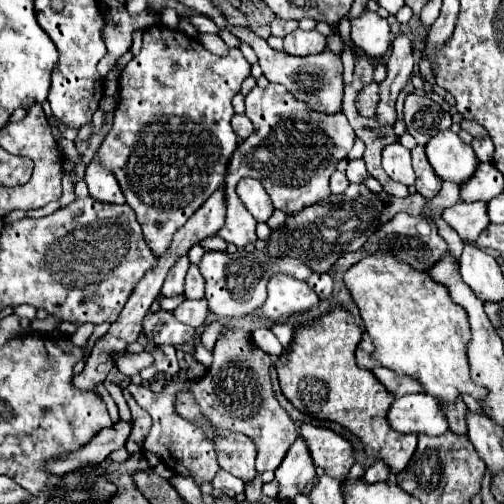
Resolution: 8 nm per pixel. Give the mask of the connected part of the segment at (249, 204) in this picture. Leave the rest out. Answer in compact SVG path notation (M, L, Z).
M243 178L237 184L237 196L245 204L245 208L253 214L257 222L267 222L269 216L273 214L273 204L267 192L263 190L259 180L253 178Z

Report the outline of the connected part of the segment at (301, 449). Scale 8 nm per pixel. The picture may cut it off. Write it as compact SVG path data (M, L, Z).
M303 438L289 448L281 466L275 470L275 478L279 482L279 498L291 502L297 494L305 492L307 484L315 478L315 466L311 462L311 454L307 454L307 444Z

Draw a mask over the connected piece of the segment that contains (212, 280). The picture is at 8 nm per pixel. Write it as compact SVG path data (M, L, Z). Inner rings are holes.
M257 250L257 260L233 260L227 252L205 252L199 270L205 278L209 310L219 318L245 318L267 300L267 282L279 272L279 262L261 250Z

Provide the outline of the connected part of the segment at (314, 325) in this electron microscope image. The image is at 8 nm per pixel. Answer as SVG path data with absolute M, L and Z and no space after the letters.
M341 306L313 322L295 326L289 348L283 350L275 364L281 392L303 414L339 422L365 444L369 456L375 460L381 458L393 472L401 472L417 448L417 436L395 432L389 426L387 410L393 404L393 396L373 376L373 372L361 370L355 362L355 348L361 334L361 326L357 326L351 312Z

